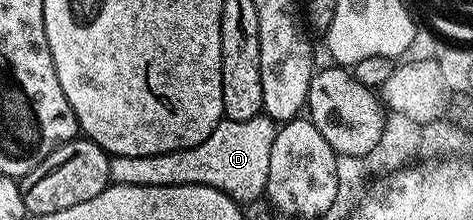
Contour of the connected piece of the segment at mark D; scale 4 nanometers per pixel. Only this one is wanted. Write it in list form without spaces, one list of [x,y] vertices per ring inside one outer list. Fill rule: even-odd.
[[[263,112],[257,118],[251,118],[245,122],[224,118],[214,128],[214,132],[210,132],[210,136],[206,136],[206,140],[185,150],[175,150],[154,156],[109,157],[110,179],[117,186],[188,186],[192,181],[207,181],[215,183],[217,186],[227,186],[229,189],[243,189],[243,186],[246,186],[247,196],[254,195],[264,185],[269,146],[274,142],[277,129],[277,123]]]

